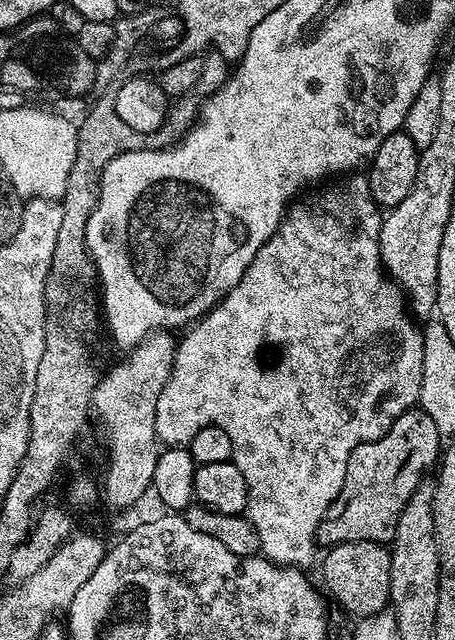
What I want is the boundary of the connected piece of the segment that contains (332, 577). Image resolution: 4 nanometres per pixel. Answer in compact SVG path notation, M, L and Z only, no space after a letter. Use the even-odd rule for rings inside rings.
M351 541L340 543L324 552L325 560L321 563L321 579L325 582L324 590L337 598L337 603L353 617L377 615L390 606L391 589L391 551L384 543L371 541Z

